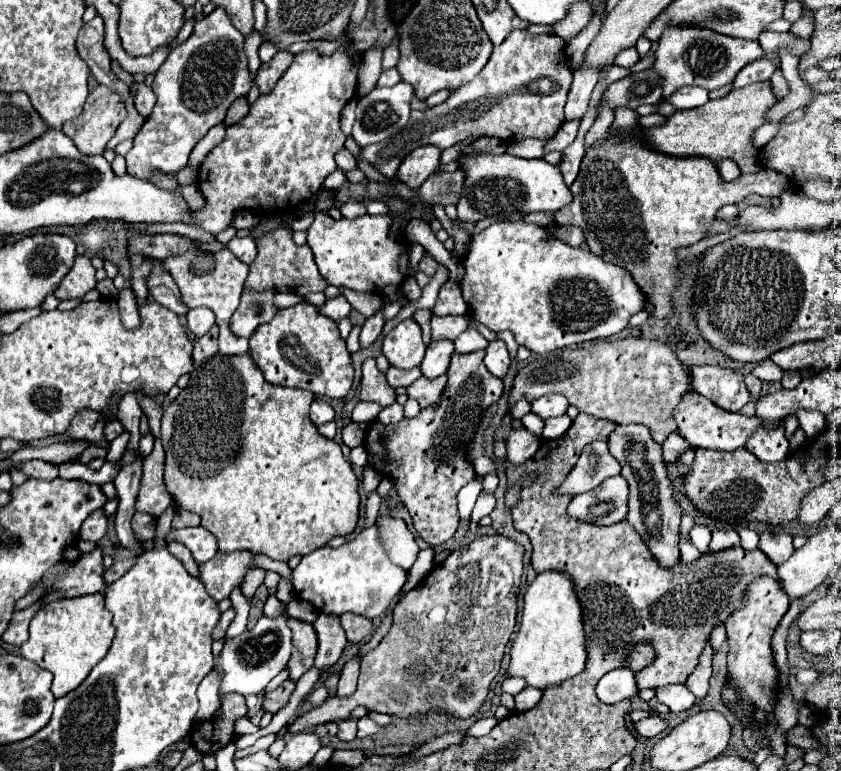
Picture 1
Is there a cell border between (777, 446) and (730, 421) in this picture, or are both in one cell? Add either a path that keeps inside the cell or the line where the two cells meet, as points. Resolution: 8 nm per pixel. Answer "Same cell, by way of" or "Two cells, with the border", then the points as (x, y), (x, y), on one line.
Two cells, with the border (745, 447), (747, 438), (750, 436), (750, 433), (754, 432), (754, 429), (762, 425), (777, 427), (783, 424)

